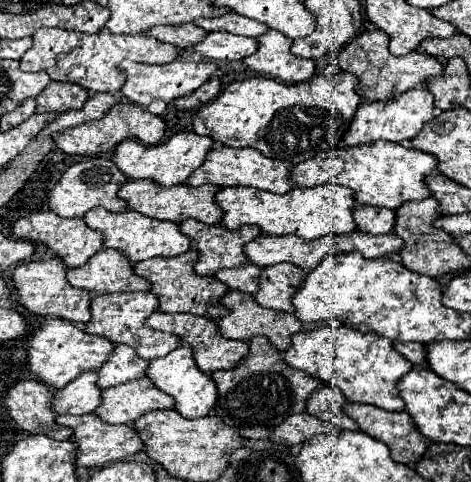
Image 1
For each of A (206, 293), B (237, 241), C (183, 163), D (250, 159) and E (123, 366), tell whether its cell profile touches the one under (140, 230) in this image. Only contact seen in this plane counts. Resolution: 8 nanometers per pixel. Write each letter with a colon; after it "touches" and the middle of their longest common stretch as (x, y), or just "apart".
A: touches (163, 257)
B: touches (186, 234)
C: apart
D: apart
E: apart

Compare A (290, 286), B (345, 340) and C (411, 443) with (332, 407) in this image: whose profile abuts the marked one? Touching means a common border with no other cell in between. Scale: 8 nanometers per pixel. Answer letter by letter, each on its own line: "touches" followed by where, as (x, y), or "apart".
A: apart
B: touches (339, 389)
C: touches (349, 416)

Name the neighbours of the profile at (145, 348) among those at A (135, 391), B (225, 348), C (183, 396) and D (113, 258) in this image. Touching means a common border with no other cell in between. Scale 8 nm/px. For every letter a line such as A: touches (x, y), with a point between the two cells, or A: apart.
A: apart
B: touches (160, 329)
C: touches (165, 354)
D: touches (121, 291)

